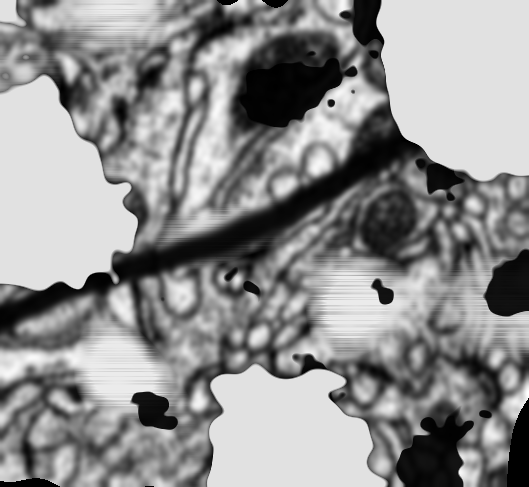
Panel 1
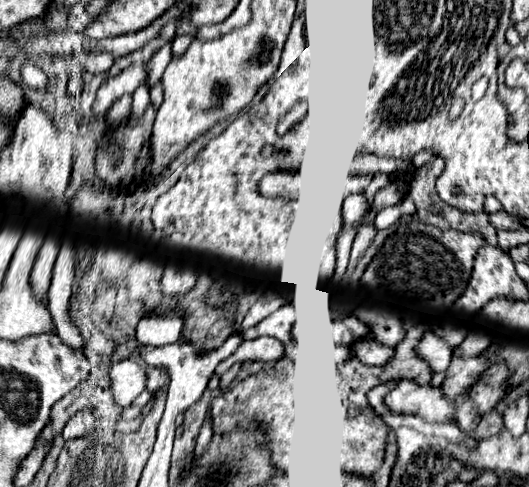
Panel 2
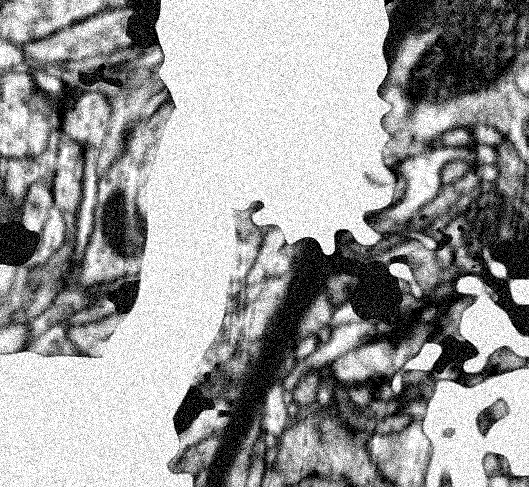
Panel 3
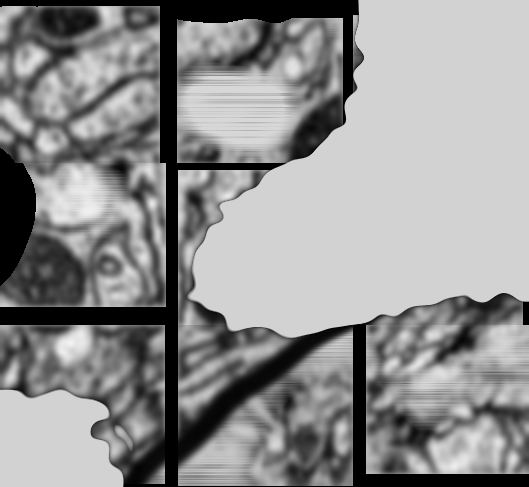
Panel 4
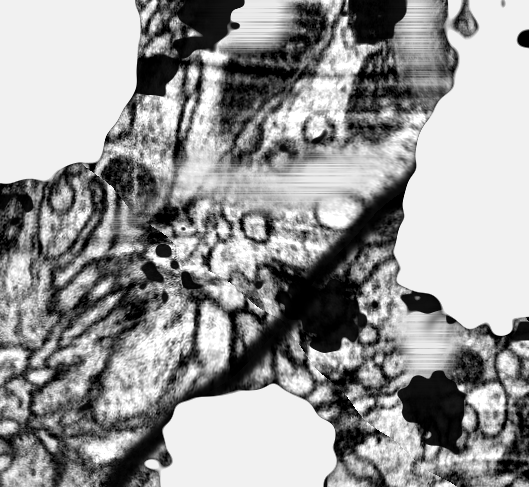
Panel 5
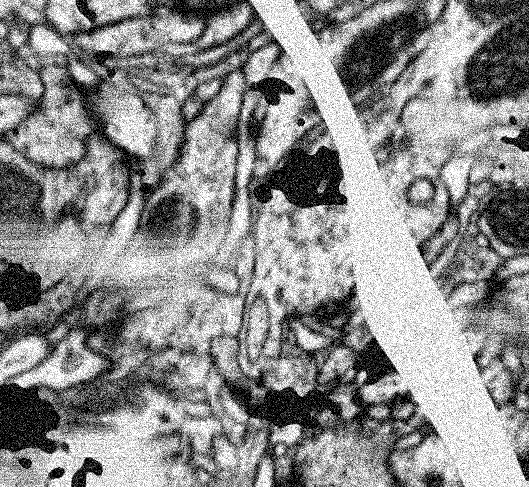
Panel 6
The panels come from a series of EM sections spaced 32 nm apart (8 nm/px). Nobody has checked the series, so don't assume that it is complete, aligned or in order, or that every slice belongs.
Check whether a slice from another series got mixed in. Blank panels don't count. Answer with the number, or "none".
none

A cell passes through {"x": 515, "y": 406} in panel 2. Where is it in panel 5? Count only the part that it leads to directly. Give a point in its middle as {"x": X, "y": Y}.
{"x": 469, "y": 421}

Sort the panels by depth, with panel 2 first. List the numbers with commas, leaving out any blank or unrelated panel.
2, 6, 3, 4, 1, 5

